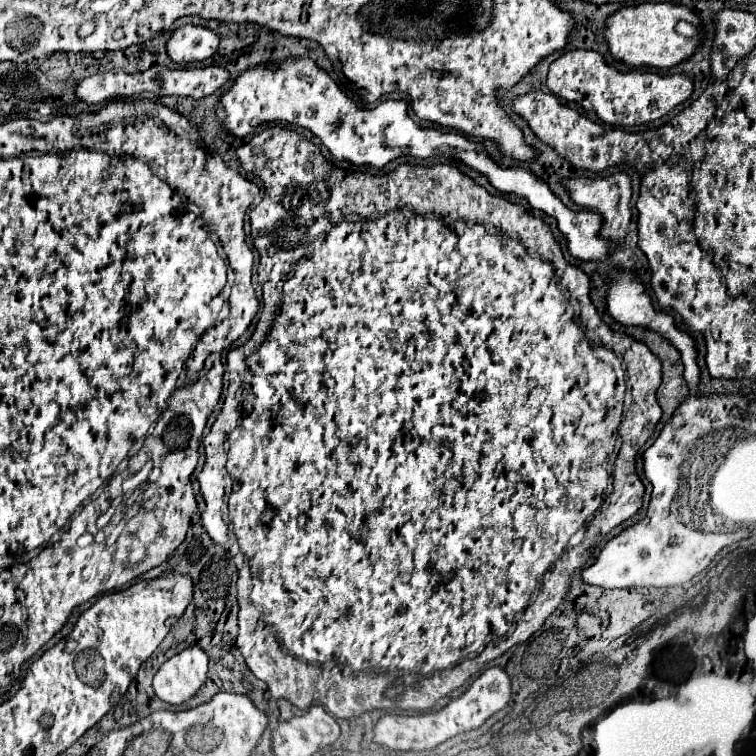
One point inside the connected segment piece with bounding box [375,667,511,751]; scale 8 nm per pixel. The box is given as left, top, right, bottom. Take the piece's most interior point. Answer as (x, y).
(490, 692)

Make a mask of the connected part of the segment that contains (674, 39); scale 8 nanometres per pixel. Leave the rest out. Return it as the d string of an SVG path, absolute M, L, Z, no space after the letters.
M643 3L633 7L621 7L613 15L607 17L603 39L609 47L613 59L629 65L629 67L659 67L667 69L683 59L687 59L695 47L699 45L701 37L683 37L675 33L675 23L687 21L697 23L697 15L687 7L673 5L673 3Z

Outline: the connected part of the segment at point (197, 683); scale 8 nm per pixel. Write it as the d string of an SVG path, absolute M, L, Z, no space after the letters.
M189 647L173 655L153 677L155 695L169 705L189 701L207 679L207 661L209 657L199 647Z

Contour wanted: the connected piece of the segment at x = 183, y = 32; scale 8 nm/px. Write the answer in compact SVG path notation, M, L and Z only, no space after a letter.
M185 25L177 29L167 41L167 53L175 63L209 59L219 47L220 38L211 29Z

